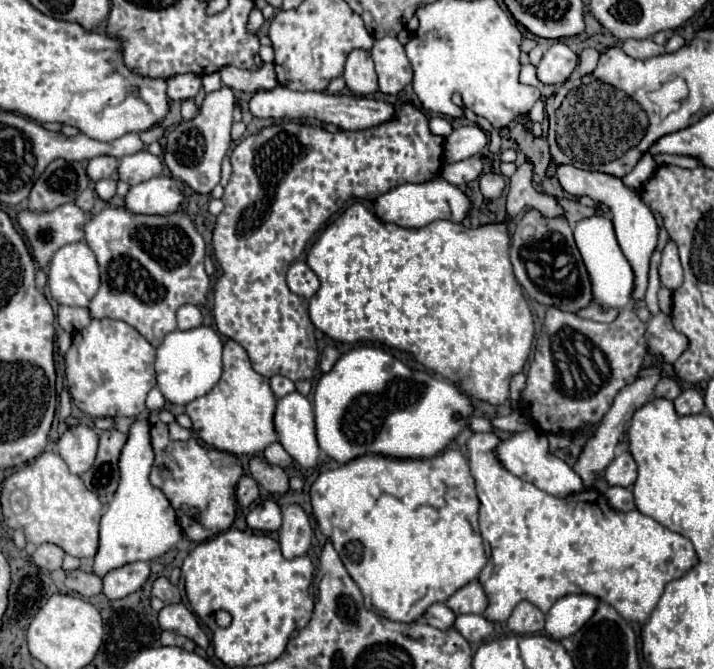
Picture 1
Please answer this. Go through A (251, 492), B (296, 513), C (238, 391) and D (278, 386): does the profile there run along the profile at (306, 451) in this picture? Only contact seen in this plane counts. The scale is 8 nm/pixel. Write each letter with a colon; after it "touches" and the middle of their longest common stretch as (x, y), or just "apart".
A: apart
B: apart
C: touches (273, 420)
D: touches (285, 395)

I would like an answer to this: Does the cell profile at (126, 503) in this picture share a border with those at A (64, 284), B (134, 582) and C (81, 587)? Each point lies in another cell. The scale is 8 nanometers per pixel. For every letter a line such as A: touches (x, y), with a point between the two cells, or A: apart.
A: apart
B: touches (126, 563)
C: touches (95, 573)

